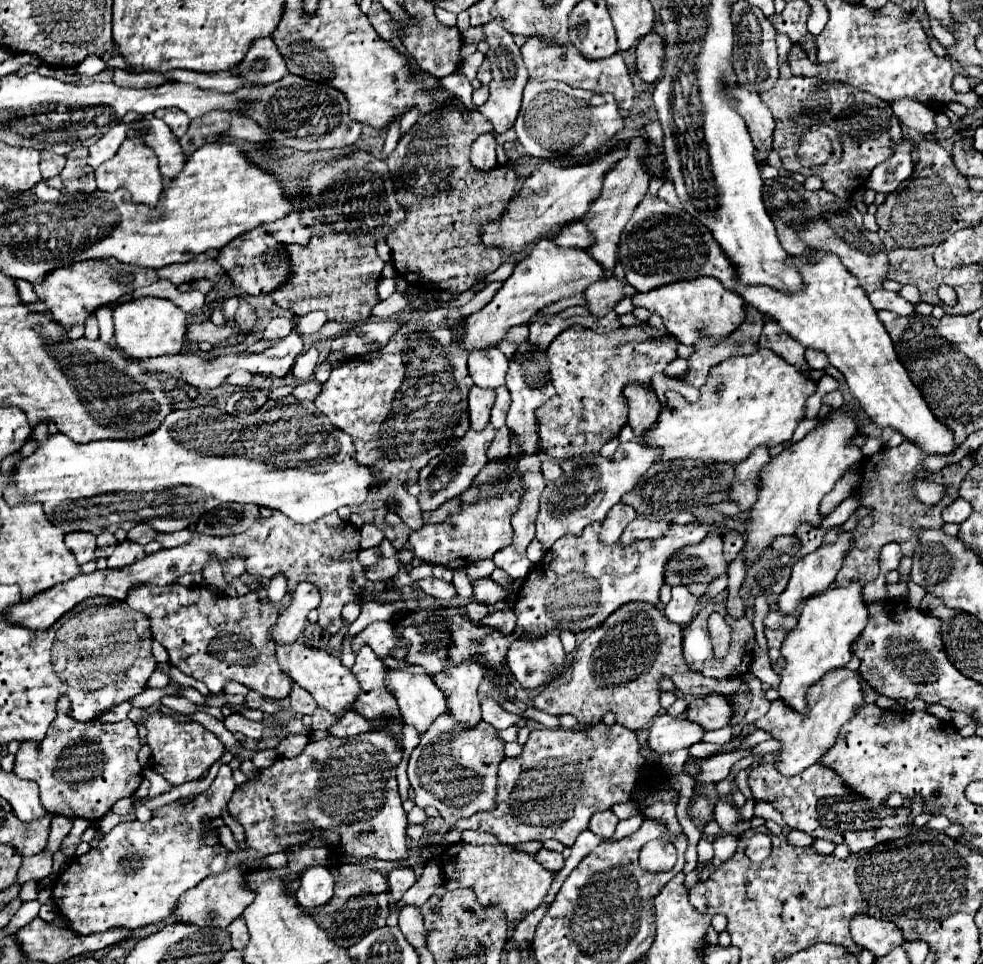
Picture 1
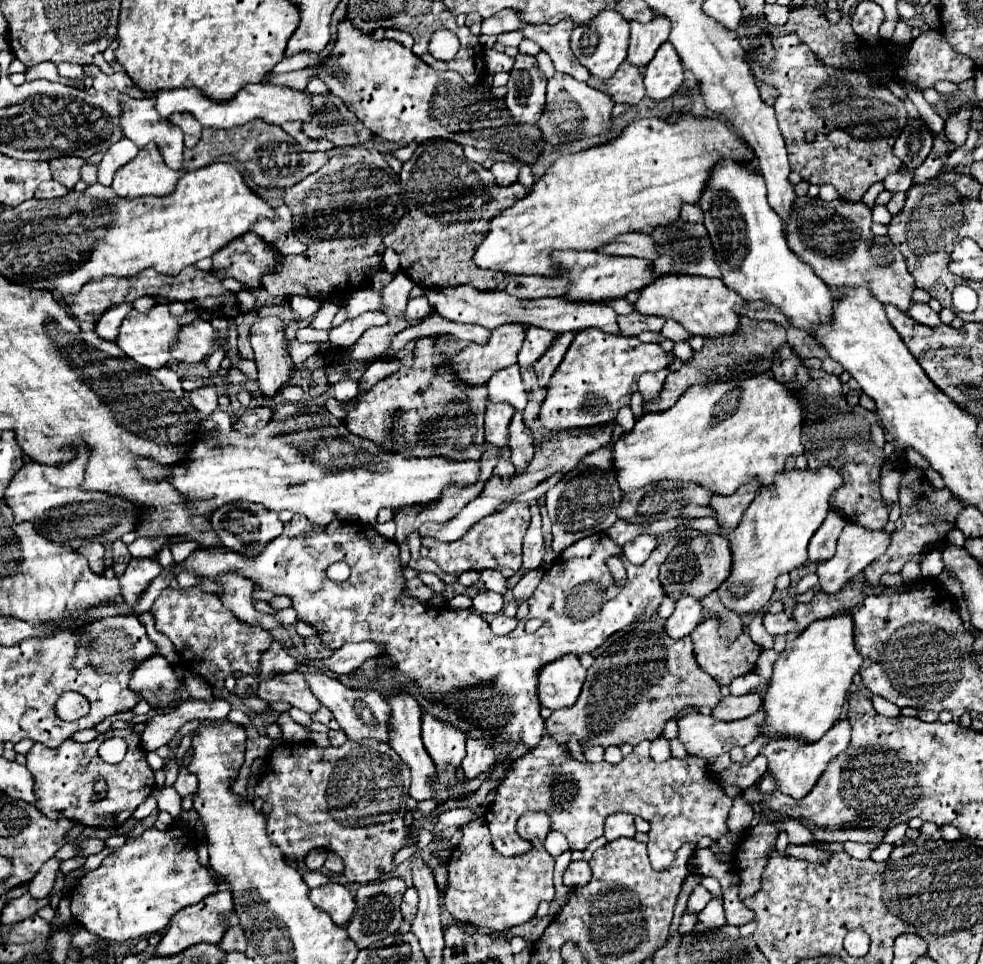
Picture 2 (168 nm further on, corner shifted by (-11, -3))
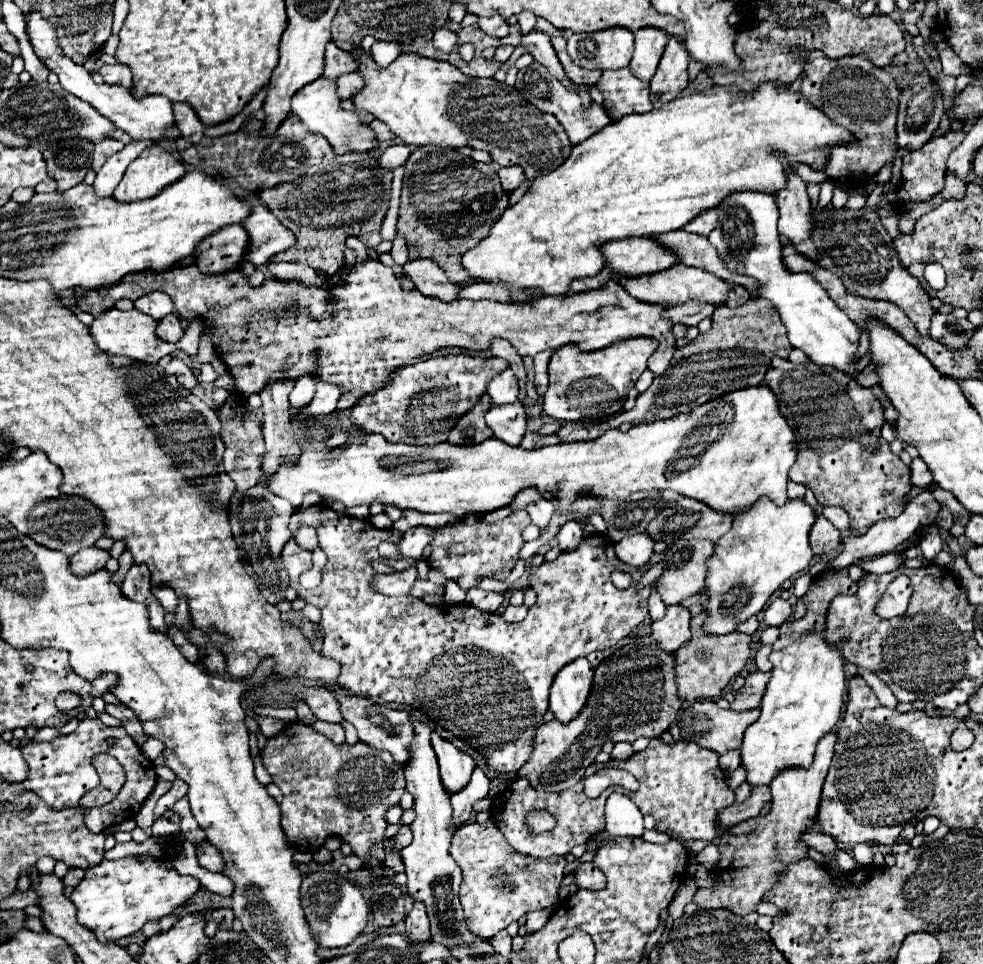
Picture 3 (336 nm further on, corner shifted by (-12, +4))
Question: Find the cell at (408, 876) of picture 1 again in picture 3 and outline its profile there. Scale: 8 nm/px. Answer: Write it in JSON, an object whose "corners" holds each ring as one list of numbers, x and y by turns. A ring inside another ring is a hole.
{"corners":[[413,904,405,918,405,934,411,944,421,944,431,938,429,934,429,918,427,912,423,912,423,904]]}

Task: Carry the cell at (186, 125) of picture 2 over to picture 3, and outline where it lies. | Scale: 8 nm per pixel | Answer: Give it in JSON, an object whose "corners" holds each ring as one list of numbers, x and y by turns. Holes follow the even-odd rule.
{"corners":[[173,104,173,116,175,124,181,130,181,138,189,142,199,142,203,138,203,124,197,118,195,110,189,104]]}

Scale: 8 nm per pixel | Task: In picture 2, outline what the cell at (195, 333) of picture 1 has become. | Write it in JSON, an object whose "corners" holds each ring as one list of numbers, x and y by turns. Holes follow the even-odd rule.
{"corners":[[194,319,182,327,182,339,174,347,174,359,182,363,198,363,216,347,216,331,204,319]]}

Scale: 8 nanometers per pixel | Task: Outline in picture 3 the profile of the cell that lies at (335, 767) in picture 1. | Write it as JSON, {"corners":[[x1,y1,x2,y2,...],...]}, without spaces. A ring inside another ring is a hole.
{"corners":[[293,722,283,732,267,738,261,758,273,776,273,784,283,792,281,828,291,846,311,852,321,848,329,836,339,836,353,848,353,854,373,864,373,870,387,874,385,866,369,858,369,848,383,838,387,808,397,804,405,792,403,768,395,764,389,752,351,758,349,744,337,746,311,726]]}

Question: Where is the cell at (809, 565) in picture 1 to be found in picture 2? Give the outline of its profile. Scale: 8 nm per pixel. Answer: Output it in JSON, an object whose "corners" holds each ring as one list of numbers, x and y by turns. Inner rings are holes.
{"corners":[[846,523,838,537,838,549,836,549,834,557,818,563,816,575,820,577,820,589,824,593,840,591,848,581,852,581,858,573,862,573,866,565,870,565,874,559,878,559,878,555,882,555,886,551,888,541,890,541,890,535,884,531,868,531,856,523]]}

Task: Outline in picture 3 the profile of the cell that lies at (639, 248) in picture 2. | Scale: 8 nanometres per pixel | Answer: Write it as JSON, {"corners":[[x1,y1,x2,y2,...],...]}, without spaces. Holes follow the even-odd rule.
{"corners":[[675,230,675,232,659,234,653,238,659,238,659,242,663,242,667,248,671,248,683,264,703,268,703,270,715,274,717,278,721,278,725,282,743,286,751,296,757,296,755,292,759,290,759,282,753,280,751,276,741,276,737,272,727,270,723,260,719,258,719,254,715,252,715,248,711,246,711,242,705,236,687,234,685,230]]}

